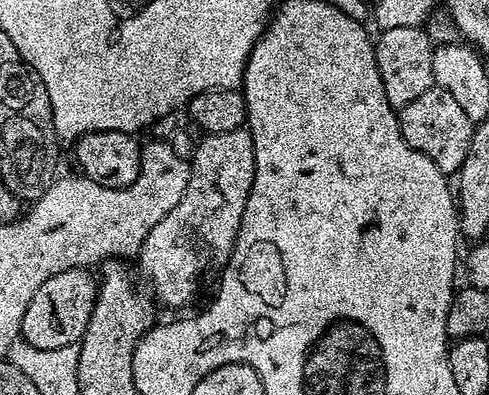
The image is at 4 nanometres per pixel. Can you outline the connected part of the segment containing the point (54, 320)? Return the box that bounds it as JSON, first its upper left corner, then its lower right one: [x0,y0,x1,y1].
[20,268,98,350]

